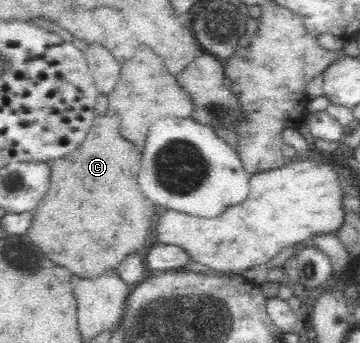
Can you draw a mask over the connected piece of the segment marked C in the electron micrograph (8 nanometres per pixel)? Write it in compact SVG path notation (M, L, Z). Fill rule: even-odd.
M107 110L104 115L96 115L93 126L89 129L85 140L71 154L59 158L59 160L53 160L50 165L50 187L47 191L47 195L43 196L43 201L39 203L39 206L33 211L33 220L31 226L27 229L25 236L28 237L32 244L35 244L49 260L53 260L53 264L57 266L63 266L67 270L71 270L71 274L75 276L84 276L84 278L92 278L93 276L99 276L107 270L116 270L125 256L129 256L131 252L137 252L145 246L145 240L147 240L147 234L149 234L149 228L151 228L151 220L155 216L155 203L151 203L139 190L137 186L137 172L141 168L141 154L140 150L134 144L125 140L120 133L120 118L116 112Z

